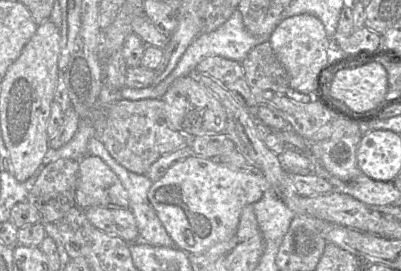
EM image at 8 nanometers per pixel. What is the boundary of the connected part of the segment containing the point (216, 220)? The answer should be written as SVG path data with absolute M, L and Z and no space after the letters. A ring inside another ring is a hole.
M191 155L175 162L148 191L148 200L159 220L174 242L174 247L188 253L201 254L213 245L230 239L236 232L243 208L260 200L270 188L260 171L231 169L216 159Z

